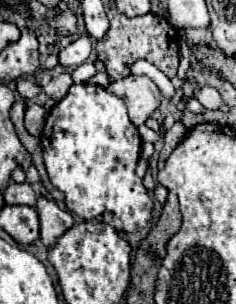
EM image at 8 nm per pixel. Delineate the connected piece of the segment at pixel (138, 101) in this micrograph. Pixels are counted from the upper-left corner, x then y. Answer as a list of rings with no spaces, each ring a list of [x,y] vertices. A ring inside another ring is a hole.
[[[130,75],[126,79],[114,81],[106,89],[110,93],[118,95],[120,99],[124,99],[124,103],[128,107],[130,121],[136,127],[144,125],[144,121],[160,107],[160,101],[162,101],[160,89],[154,85],[154,81],[150,77],[134,77],[134,75]]]

